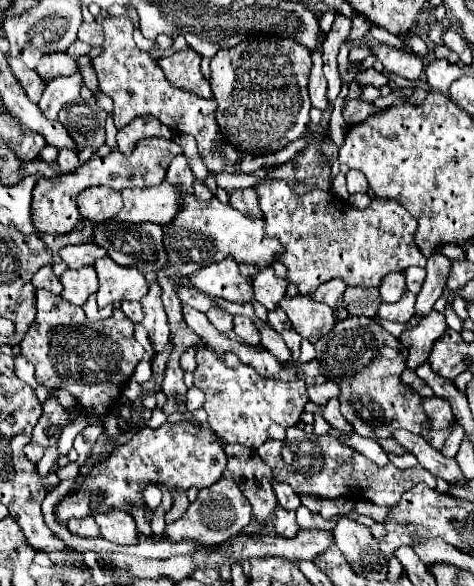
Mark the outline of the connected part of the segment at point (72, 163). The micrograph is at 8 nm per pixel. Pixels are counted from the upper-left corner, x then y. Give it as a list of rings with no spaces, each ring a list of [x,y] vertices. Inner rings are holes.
[[[60,148],[58,150],[58,168],[62,170],[62,174],[66,172],[72,172],[78,168],[78,152],[76,150],[66,150],[66,148]]]

